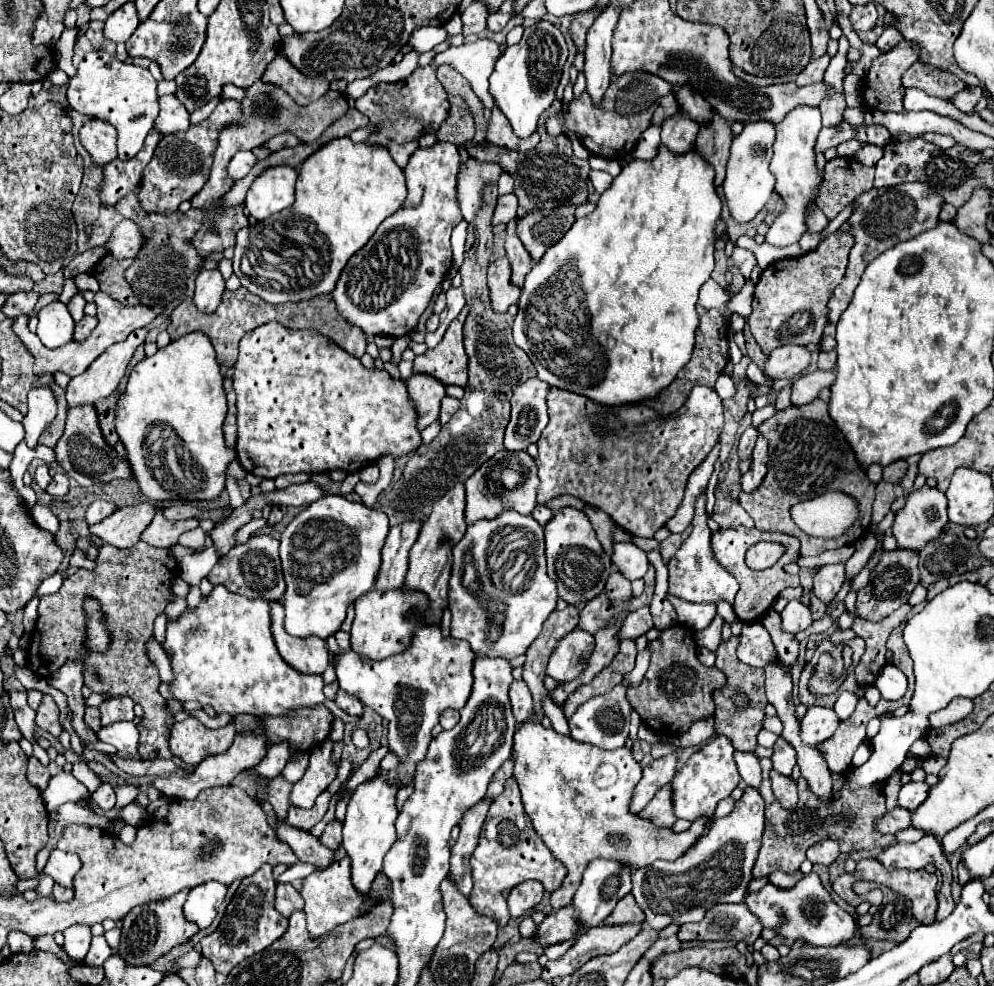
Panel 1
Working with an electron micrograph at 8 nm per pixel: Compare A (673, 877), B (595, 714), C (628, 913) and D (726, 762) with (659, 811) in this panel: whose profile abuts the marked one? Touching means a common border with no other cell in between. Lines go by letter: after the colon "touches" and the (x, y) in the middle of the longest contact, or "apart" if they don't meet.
A: apart
B: apart
C: apart
D: touches (673, 801)

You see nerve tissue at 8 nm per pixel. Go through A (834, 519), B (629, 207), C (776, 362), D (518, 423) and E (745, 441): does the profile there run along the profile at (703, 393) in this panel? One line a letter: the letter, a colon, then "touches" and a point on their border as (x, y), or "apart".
A: apart
B: touches (592, 399)
C: apart
D: touches (547, 414)
E: apart

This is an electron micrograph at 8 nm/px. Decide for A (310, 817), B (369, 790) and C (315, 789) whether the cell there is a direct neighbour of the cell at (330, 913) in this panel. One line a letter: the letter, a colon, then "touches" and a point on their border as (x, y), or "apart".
A: apart
B: touches (351, 879)
C: apart

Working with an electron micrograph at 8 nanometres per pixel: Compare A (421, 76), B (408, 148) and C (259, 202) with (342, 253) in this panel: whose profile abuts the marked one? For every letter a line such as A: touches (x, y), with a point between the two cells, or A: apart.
A: touches (375, 143)
B: touches (394, 158)
C: touches (294, 189)

